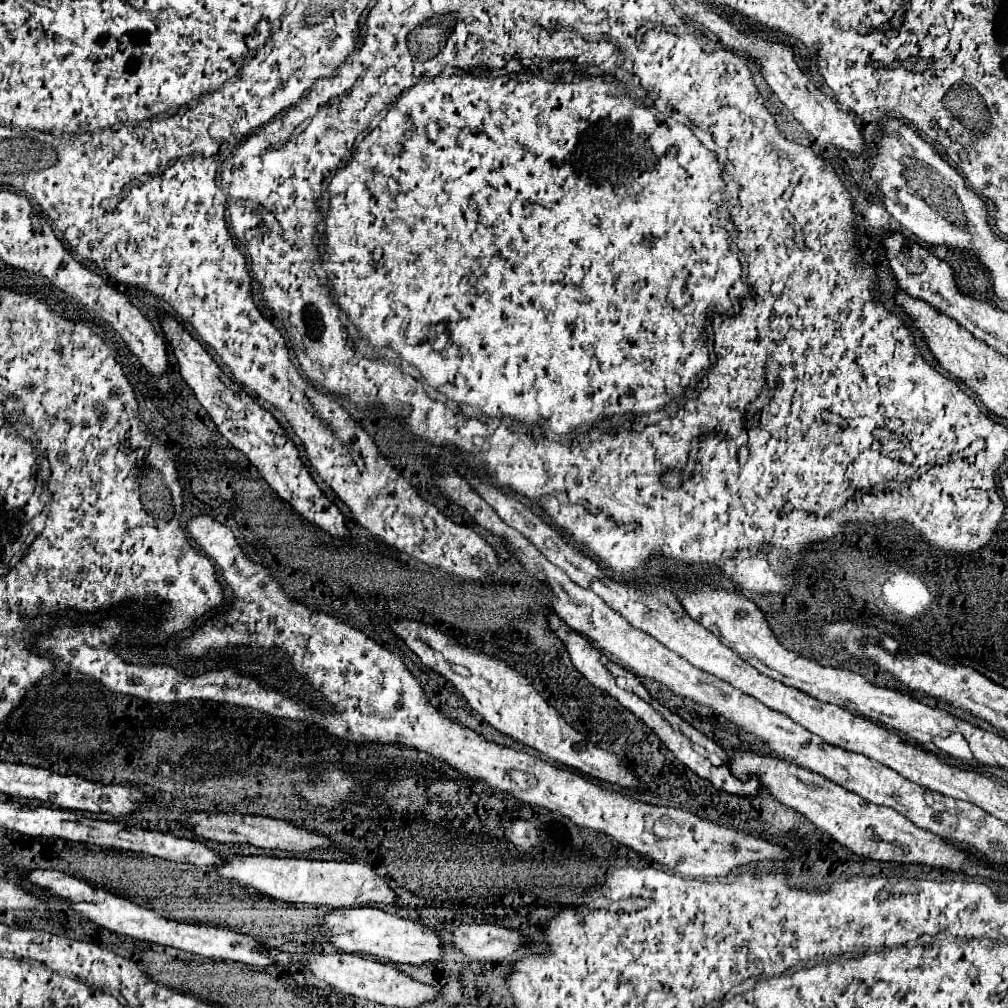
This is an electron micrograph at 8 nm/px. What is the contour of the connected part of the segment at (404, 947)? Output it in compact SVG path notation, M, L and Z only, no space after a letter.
M351 908L331 910L325 916L323 928L327 930L329 942L343 952L363 952L377 956L385 962L425 966L429 962L443 962L443 942L439 934L419 922L387 914L379 908Z

